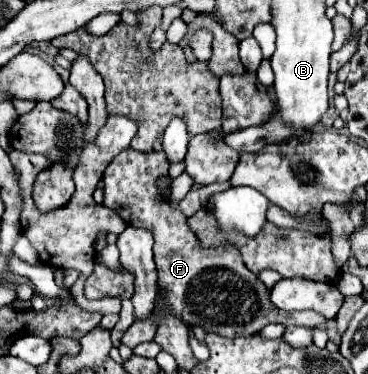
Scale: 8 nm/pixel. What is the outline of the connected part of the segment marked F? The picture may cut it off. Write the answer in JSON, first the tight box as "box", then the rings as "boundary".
{"box":[104,148,326,348],"boundary":[[[132,148],[122,150],[112,162],[110,166],[104,170],[104,206],[116,210],[124,220],[128,216],[130,224],[134,226],[142,226],[142,228],[150,228],[154,232],[154,262],[156,262],[156,270],[158,270],[158,286],[160,286],[160,300],[156,302],[156,308],[150,312],[148,318],[136,318],[134,324],[126,330],[126,334],[122,336],[122,344],[136,348],[142,342],[152,342],[156,336],[156,326],[160,322],[160,316],[164,312],[172,312],[176,318],[180,318],[182,322],[186,322],[190,328],[204,328],[206,332],[214,332],[220,334],[224,338],[240,338],[240,336],[252,336],[256,332],[260,332],[264,326],[268,324],[284,324],[284,326],[312,326],[316,328],[318,324],[326,322],[326,318],[322,318],[320,314],[312,312],[312,310],[300,310],[300,312],[284,312],[276,306],[272,306],[270,300],[270,290],[266,288],[266,284],[252,274],[242,258],[240,252],[234,246],[214,246],[214,248],[206,248],[202,250],[198,246],[198,240],[194,236],[194,232],[186,226],[186,218],[180,210],[172,210],[168,206],[168,202],[162,202],[158,190],[156,190],[156,178],[168,174],[168,162],[164,158],[164,152],[138,152]]]}

